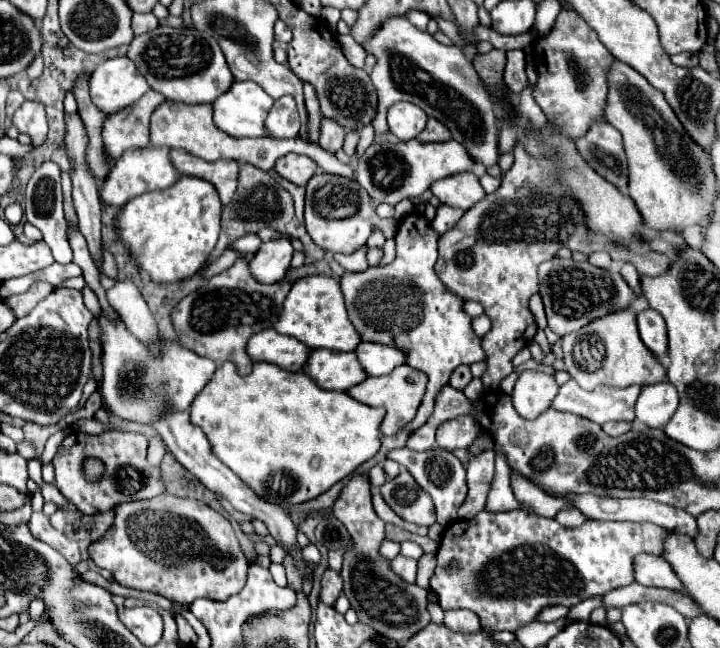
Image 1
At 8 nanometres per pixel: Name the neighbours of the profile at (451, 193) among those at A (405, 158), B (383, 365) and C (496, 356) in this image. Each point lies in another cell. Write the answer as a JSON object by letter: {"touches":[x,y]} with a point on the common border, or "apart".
{"A":{"touches":[449,175]},"B":"apart","C":{"touches":[475,203]}}

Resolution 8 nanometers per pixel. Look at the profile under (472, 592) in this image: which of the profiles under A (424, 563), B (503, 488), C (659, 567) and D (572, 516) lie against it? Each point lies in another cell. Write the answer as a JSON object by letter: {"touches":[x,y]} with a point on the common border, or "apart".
{"A":{"touches":[433,571]},"B":{"touches":[510,510]},"C":{"touches":[638,555]},"D":{"touches":[569,527]}}

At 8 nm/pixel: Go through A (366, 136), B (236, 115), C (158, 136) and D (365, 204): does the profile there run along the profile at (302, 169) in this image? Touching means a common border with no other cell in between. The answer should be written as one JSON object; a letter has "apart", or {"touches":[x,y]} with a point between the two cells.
{"A":"apart","B":"apart","C":{"touches":[298,153]},"D":{"touches":[311,177]}}

